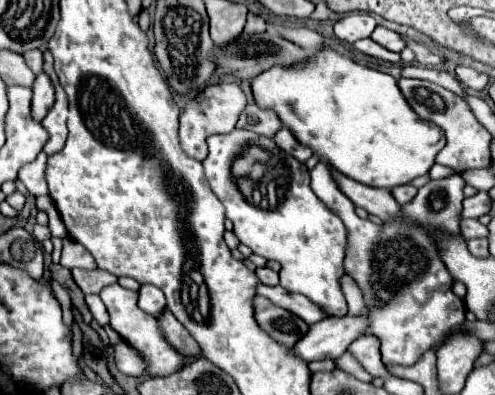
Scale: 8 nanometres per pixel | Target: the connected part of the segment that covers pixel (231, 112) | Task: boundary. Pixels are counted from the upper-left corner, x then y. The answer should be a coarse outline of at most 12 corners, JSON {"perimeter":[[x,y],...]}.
{"perimeter":[[209,83],[181,113],[181,147],[203,161],[205,137],[229,133],[247,105],[237,83]]}

